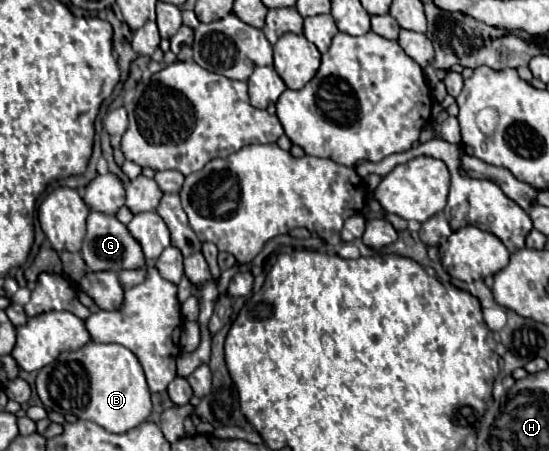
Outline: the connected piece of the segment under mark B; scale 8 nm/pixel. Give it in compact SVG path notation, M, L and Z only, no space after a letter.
M89 342L77 352L63 352L37 374L37 394L45 408L91 420L111 434L123 434L151 414L151 396L135 354L119 344Z

